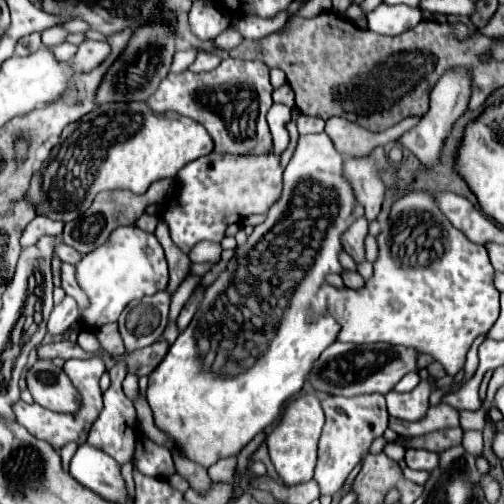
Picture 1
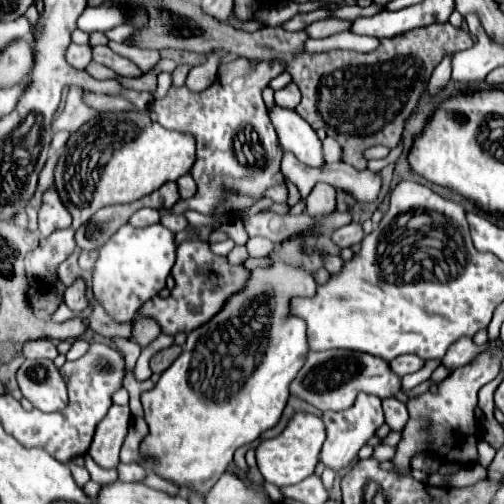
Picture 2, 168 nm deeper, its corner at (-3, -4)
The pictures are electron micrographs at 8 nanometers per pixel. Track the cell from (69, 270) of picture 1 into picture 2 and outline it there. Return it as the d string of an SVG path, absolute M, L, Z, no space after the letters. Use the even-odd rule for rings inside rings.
M89 295L89 301L95 305L95 311L91 313L91 329L103 337L121 337L121 339L133 339L133 329L131 329L131 321L125 321L125 323L119 323L115 321L113 317L109 317L109 313L97 305L97 301Z

